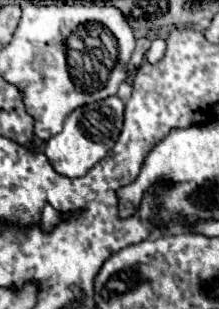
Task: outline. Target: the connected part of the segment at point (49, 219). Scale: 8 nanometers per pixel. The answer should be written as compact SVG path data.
M45 203L43 213L41 213L39 227L41 227L45 233L49 233L49 231L53 231L53 227L57 227L57 223L59 223L63 217L65 217L63 213L59 213L59 211L57 211L57 209L53 209L49 203Z

